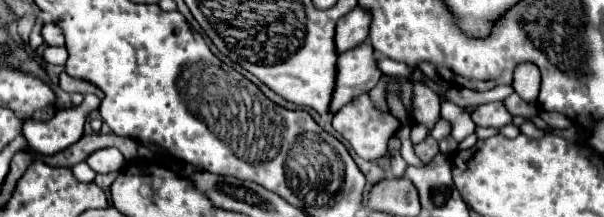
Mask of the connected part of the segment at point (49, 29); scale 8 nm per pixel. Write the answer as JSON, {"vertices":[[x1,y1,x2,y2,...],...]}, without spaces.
{"vertices":[[44,24,42,38,48,46,64,46,64,34,56,24]]}

